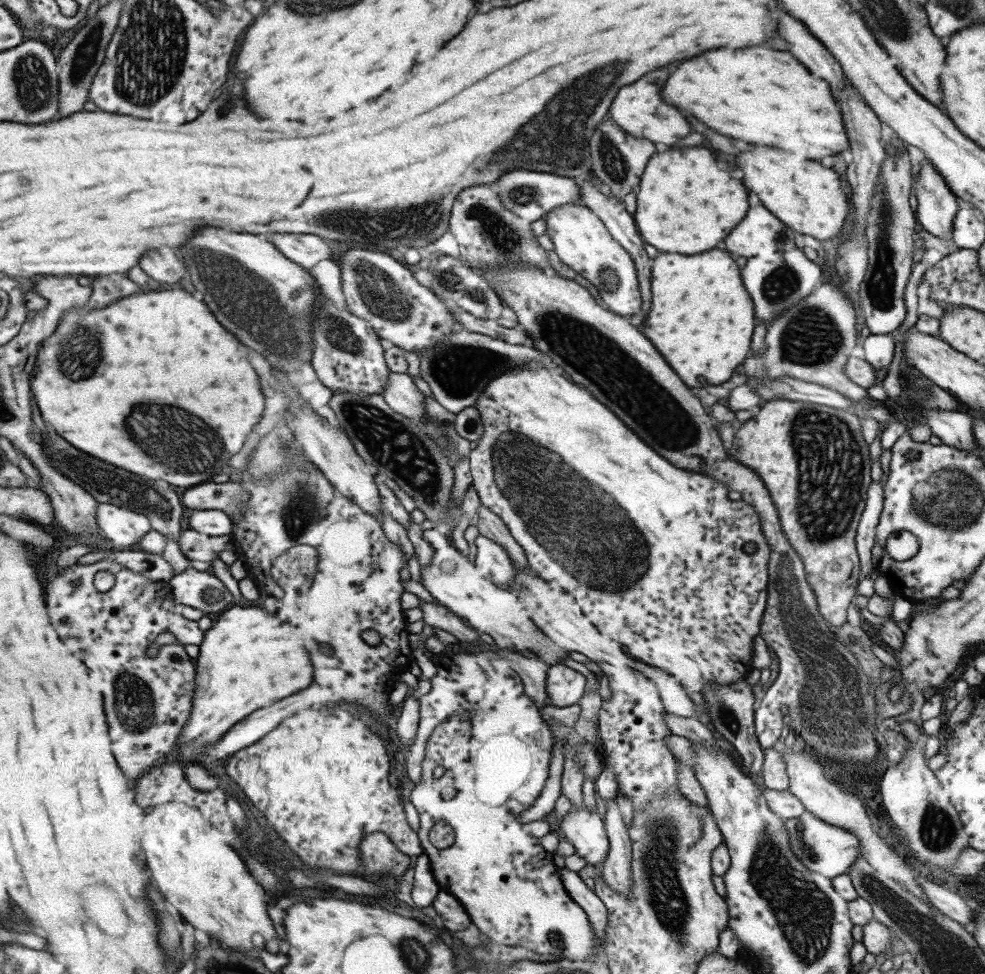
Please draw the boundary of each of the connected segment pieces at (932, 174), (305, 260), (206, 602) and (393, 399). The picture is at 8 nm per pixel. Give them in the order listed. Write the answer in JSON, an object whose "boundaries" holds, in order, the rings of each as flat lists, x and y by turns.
{"boundaries":[[[922,160,919,165,921,170,913,184,914,194,918,198,918,210,915,213,918,226,934,237,950,238,959,198,952,193,930,161]],[[270,234,267,240,284,256,306,269,316,266,320,260,335,261,330,245,314,234]],[[190,567,175,574,168,583,176,602,198,608,205,614,223,612,232,604,232,594,212,572]],[[389,372,381,397,397,413,414,421,425,421,425,395,418,390,410,375]]]}

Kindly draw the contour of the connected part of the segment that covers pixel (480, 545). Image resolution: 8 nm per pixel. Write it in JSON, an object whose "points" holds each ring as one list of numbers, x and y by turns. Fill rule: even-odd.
{"points":[[482,535,476,537,475,544,475,565,481,575,498,586,508,586,509,590,513,590,511,584,515,569,506,550,491,538]]}

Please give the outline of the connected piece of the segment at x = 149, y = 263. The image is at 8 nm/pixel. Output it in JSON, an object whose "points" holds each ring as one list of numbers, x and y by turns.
{"points":[[152,248,144,252,138,265,150,278,156,278,160,282,180,281,185,272,183,265,176,262,174,252,170,252,168,248]]}

